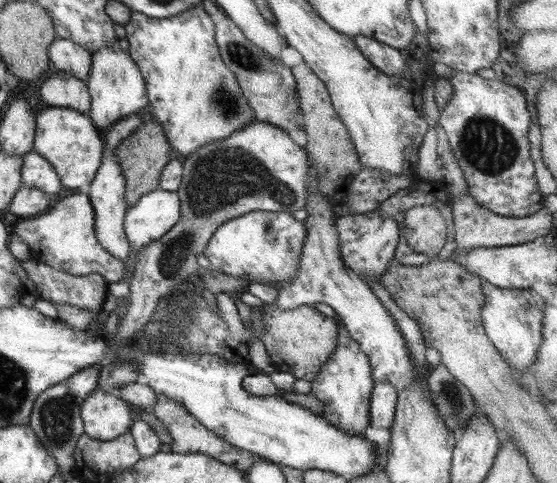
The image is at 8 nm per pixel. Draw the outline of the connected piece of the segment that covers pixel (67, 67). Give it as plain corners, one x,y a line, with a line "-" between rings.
56,37
48,47
48,56
58,72
87,81
92,66
92,52
72,40

